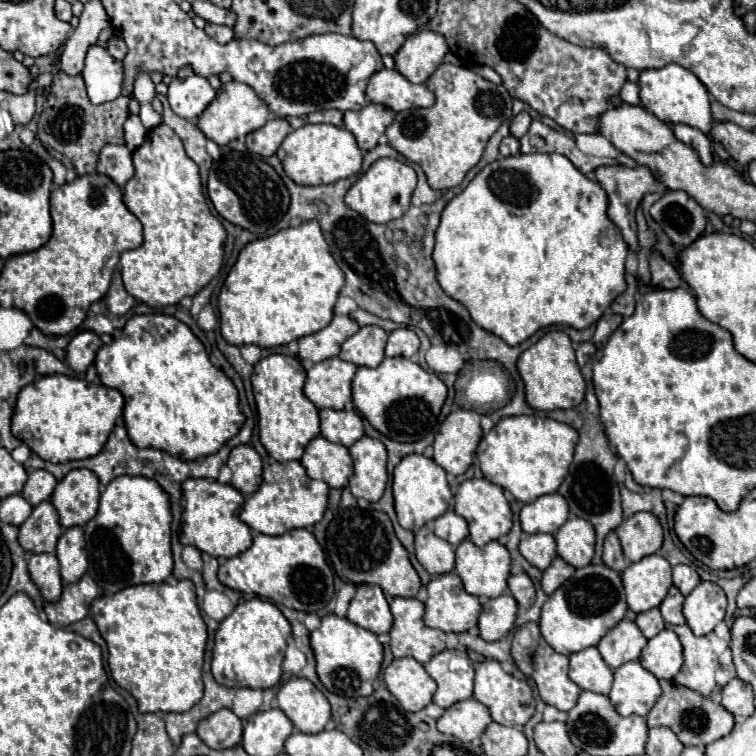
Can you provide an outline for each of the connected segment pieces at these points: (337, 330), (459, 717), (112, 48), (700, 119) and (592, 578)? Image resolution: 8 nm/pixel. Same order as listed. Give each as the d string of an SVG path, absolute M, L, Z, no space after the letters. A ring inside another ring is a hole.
M334 315L332 323L326 325L324 329L300 337L298 339L298 357L300 359L310 359L312 363L320 363L324 359L336 357L340 353L340 345L358 331L360 327L356 325L354 319L346 315Z
M464 699L448 707L436 723L440 733L452 735L466 743L480 737L484 729L492 723L492 717L486 705L478 703L476 699Z
M118 35L108 41L108 47L106 47L106 49L108 49L108 53L110 53L114 59L118 59L118 61L126 55L126 43L124 43L124 39L120 39Z
M666 65L662 69L646 69L640 71L638 79L640 87L640 101L646 105L660 121L664 123L684 123L690 127L696 127L704 133L710 131L712 115L710 115L710 97L706 87L696 79L696 75L680 65Z
M586 565L582 569L576 569L574 575L548 597L548 601L542 605L542 617L538 625L542 637L554 651L570 655L580 649L598 645L598 641L618 621L624 619L626 609L628 607L620 573L608 569L606 565Z

